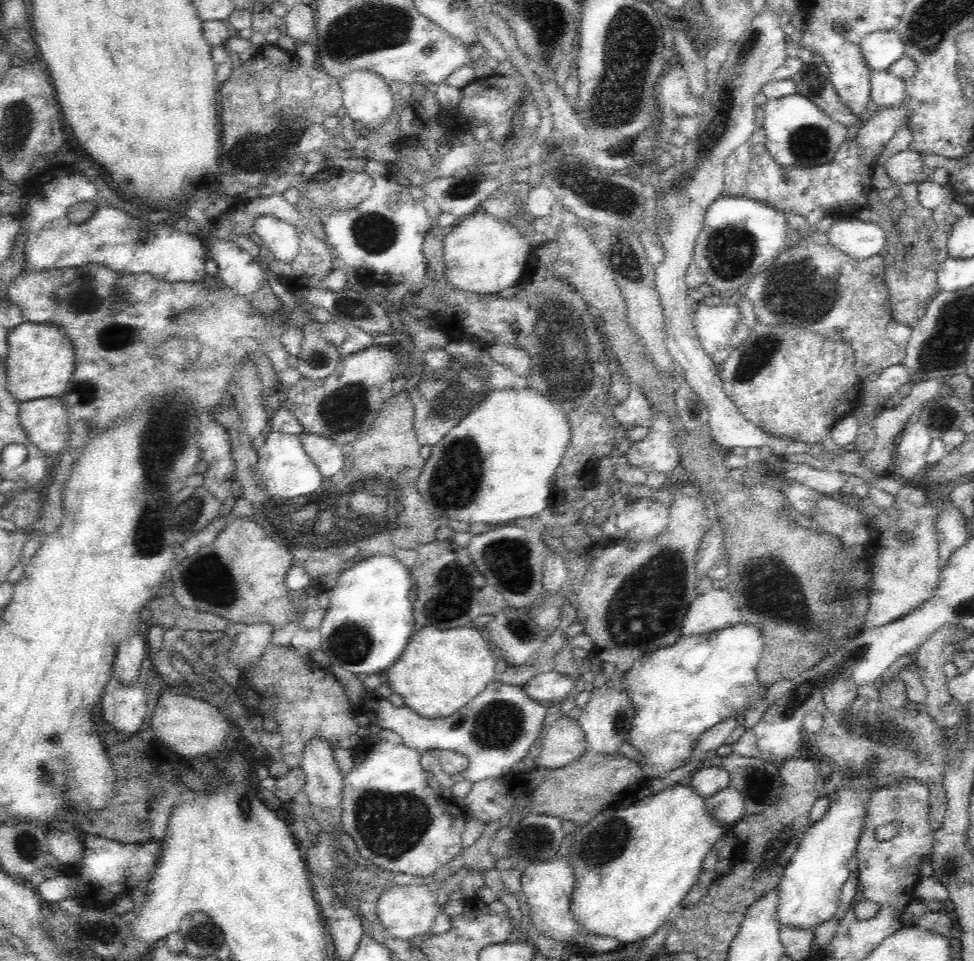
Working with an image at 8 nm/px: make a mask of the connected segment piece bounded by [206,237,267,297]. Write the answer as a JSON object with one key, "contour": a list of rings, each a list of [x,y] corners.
{"contour":[[[214,237],[208,238],[207,242],[209,243],[209,247],[206,248],[207,252],[209,251],[212,259],[217,262],[216,277],[222,286],[232,289],[236,294],[248,297],[267,284],[267,274],[264,268],[255,257],[250,255],[250,251],[241,249],[233,241],[216,241]]]}

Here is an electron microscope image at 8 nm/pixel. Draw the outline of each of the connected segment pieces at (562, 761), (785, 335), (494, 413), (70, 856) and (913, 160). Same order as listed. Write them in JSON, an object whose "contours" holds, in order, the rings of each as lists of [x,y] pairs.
{"contours":[[[[570,716],[559,718],[542,730],[538,743],[541,750],[537,755],[536,764],[545,769],[562,768],[588,749],[579,722]]],[[[758,322],[750,336],[738,348],[734,348],[721,365],[719,375],[724,391],[750,422],[772,436],[790,436],[792,440],[819,446],[834,458],[840,458],[847,452],[845,447],[834,442],[831,430],[841,418],[850,415],[861,405],[859,396],[862,379],[856,374],[855,356],[850,344],[800,326],[786,328],[774,322]]],[[[524,388],[524,390],[499,390],[494,389],[479,405],[476,410],[470,411],[450,432],[444,435],[440,444],[432,448],[432,456],[424,464],[420,478],[418,478],[418,490],[422,494],[422,500],[426,502],[432,514],[444,514],[448,520],[458,520],[458,522],[486,522],[486,524],[504,524],[519,518],[537,518],[540,513],[551,506],[551,487],[555,480],[555,472],[564,456],[567,444],[570,442],[571,426],[564,410],[560,409],[558,402],[552,402],[550,398],[542,396],[536,390]]],[[[54,828],[48,831],[47,837],[50,856],[55,864],[79,864],[81,862],[84,845],[80,837]]],[[[911,147],[894,154],[885,164],[885,170],[892,184],[902,186],[911,183],[923,174],[922,156]]]]}

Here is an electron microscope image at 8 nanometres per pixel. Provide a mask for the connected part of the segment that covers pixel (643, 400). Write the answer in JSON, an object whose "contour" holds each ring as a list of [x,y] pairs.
{"contour":[[[630,385],[628,397],[613,406],[613,417],[623,432],[634,426],[649,428],[653,419],[653,406],[638,387]]]}

